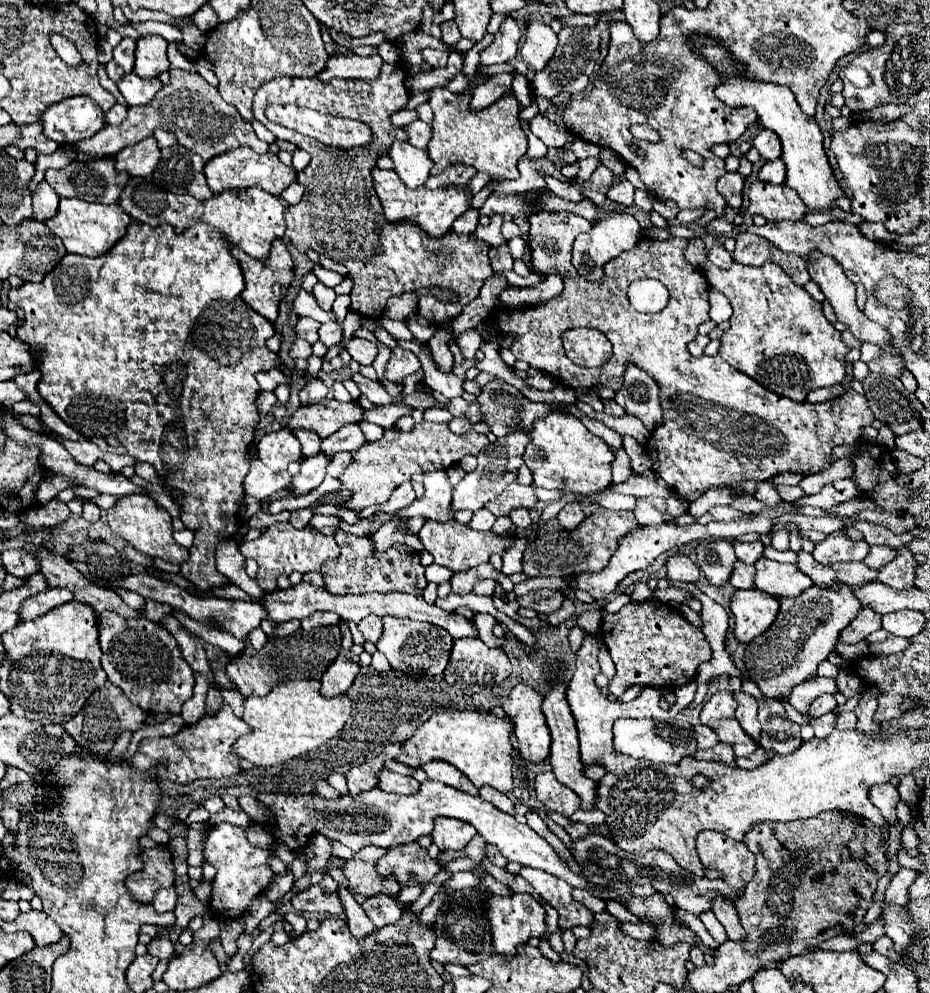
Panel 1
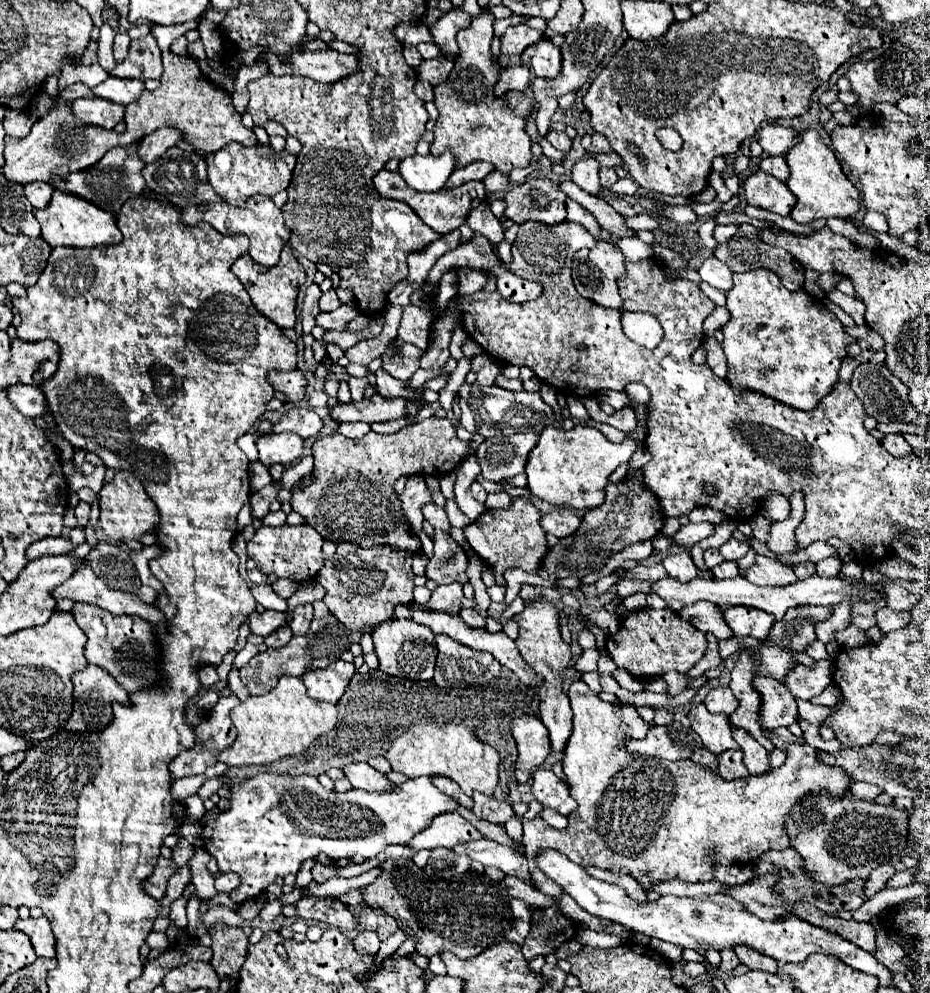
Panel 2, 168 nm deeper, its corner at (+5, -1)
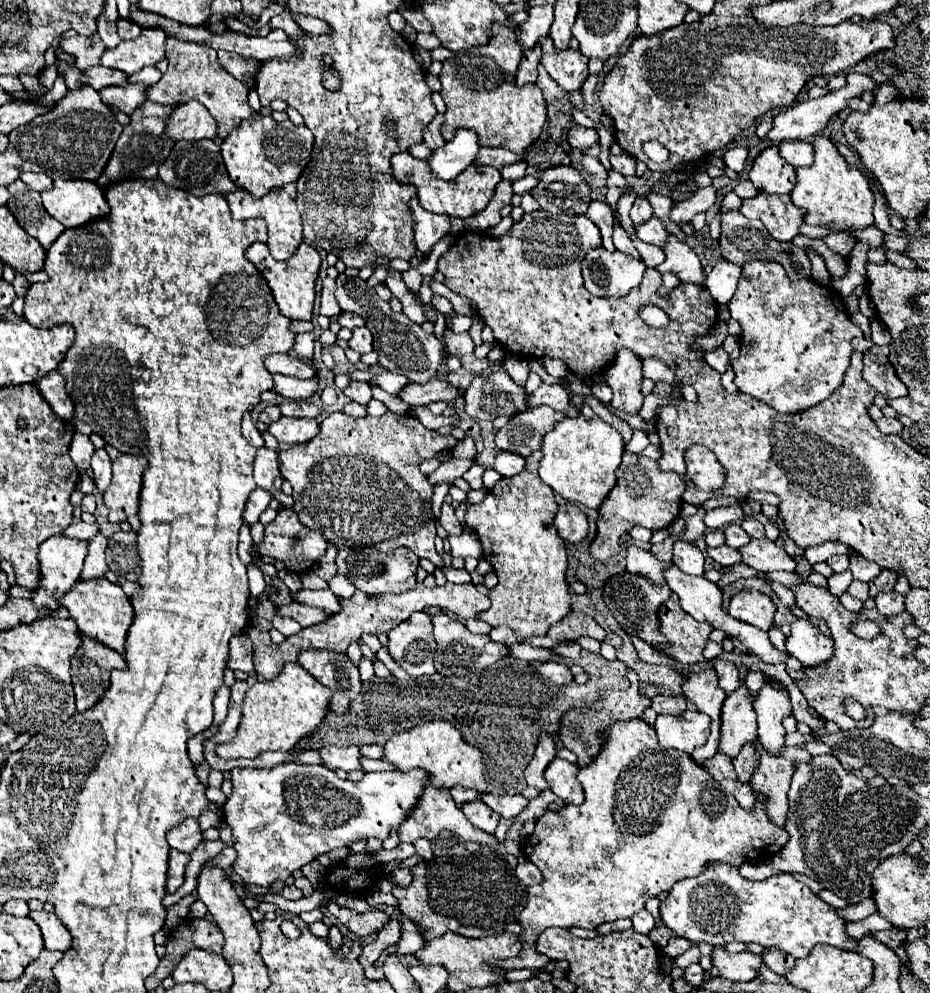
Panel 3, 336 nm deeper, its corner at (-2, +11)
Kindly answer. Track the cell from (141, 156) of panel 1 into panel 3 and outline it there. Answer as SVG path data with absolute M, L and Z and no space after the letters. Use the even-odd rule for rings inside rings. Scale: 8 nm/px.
M192 100L180 104L172 112L166 132L172 140L194 142L202 138L214 138L218 134L218 122L210 116L206 106Z

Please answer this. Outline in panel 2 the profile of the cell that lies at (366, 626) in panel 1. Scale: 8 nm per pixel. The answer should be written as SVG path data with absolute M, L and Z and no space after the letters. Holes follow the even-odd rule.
M353 542L337 544L337 552L325 560L325 566L315 576L325 588L323 602L329 612L349 630L375 628L393 616L397 604L413 600L413 570L411 554L391 550L391 546L355 546Z

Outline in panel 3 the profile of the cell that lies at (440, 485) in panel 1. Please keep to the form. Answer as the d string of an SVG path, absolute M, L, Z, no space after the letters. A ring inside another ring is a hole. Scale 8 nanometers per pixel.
M442 504L442 514L440 514L440 526L450 534L450 536L460 536L462 534L462 526L456 520L454 508L450 504Z

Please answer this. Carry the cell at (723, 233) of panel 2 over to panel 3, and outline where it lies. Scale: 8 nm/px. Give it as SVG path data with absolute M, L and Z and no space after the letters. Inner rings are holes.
M760 192L758 196L744 200L740 212L746 218L760 220L766 230L776 238L778 242L790 242L804 222L806 210L794 206L790 202L788 194L766 194Z

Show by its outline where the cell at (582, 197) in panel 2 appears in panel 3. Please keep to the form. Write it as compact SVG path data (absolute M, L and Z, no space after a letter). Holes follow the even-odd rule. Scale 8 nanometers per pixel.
M652 218L652 220L644 222L644 224L640 224L636 228L636 232L638 232L636 234L638 240L642 240L646 244L654 244L658 248L664 248L666 242L668 242L668 236L670 236L658 218Z

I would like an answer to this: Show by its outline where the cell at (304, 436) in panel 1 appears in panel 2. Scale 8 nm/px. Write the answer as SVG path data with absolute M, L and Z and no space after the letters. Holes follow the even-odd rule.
M291 408L277 424L273 424L273 432L295 432L301 438L317 436L321 428L323 420L313 408Z

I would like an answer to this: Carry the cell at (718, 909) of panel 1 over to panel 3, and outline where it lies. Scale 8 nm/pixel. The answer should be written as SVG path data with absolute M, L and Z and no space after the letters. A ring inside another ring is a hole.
M766 950L764 956L762 956L762 960L764 960L764 964L766 964L772 972L776 972L776 974L780 974L780 976L784 976L786 970L790 970L790 968L794 966L794 960L792 960L790 956L782 954L780 950Z

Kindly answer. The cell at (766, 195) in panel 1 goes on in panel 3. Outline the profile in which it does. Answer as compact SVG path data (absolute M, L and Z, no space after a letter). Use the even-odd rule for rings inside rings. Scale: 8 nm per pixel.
M770 146L756 156L750 180L760 192L790 194L796 184L796 170L788 162L782 162L776 146Z

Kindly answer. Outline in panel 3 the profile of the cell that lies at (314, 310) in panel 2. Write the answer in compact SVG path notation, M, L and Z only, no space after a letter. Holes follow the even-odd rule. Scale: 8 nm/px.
M326 278L322 286L322 304L320 304L320 314L324 316L336 316L340 312L334 290L336 290L336 282L332 278Z

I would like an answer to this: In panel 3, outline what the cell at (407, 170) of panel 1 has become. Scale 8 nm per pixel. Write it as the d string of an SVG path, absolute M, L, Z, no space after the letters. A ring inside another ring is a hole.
M458 130L452 142L440 150L434 150L434 154L428 158L428 164L438 178L452 180L474 162L478 150L478 134L474 130Z

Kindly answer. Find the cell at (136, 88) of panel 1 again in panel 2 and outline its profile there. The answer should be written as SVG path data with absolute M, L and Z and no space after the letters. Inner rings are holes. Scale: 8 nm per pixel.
M109 76L105 82L93 88L95 96L117 102L121 106L127 106L135 100L139 100L139 94L145 90L145 84L139 80L121 80L115 76Z

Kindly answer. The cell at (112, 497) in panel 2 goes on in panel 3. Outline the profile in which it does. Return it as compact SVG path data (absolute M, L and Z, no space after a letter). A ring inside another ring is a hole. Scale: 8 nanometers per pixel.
M120 454L112 462L112 482L104 490L102 498L110 510L122 510L126 516L138 512L138 494L142 486L142 472L148 462L144 456Z

